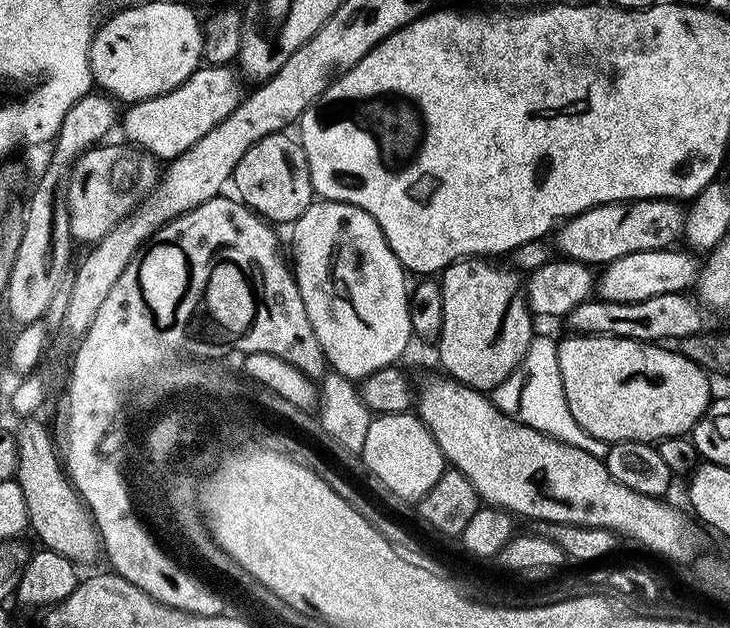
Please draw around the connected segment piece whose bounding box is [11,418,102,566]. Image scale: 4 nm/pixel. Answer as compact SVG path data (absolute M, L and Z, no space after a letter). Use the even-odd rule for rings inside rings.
M28 418L21 428L13 427L11 434L17 440L17 458L19 464L16 468L15 480L22 486L22 494L26 498L26 510L28 511L28 522L31 531L36 531L36 536L45 544L43 547L48 552L57 552L66 558L70 558L73 564L83 566L88 564L102 552L100 534L96 530L96 522L92 518L92 513L84 506L80 495L76 493L76 488L68 480L68 474L64 471L57 445L54 443L54 436L48 433L48 428L44 424L36 422L37 419Z

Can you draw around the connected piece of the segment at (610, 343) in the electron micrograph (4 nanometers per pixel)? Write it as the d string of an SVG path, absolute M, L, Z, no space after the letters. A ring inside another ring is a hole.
M575 334L565 335L565 340L562 339L557 343L556 349L558 350L558 370L562 374L562 390L566 394L566 406L570 406L570 414L574 414L574 422L578 422L578 426L582 426L582 430L586 430L586 434L590 434L594 438L599 440L607 440L609 442L615 442L617 440L643 440L645 442L659 442L662 440L668 440L671 436L684 436L685 434L691 433L692 427L698 422L698 418L702 418L702 414L708 409L710 401L713 399L714 393L712 388L708 385L709 373L705 369L701 368L700 365L696 364L690 358L686 358L679 350L670 349L668 346L661 346L659 343L647 344L641 340L627 340L626 338L614 338L613 336L577 336Z

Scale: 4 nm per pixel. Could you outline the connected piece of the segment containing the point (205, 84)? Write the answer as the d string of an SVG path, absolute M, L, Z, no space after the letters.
M201 66L197 68L194 74L190 74L190 78L186 78L186 82L182 82L182 86L161 96L146 98L136 104L127 105L122 112L123 139L143 152L150 153L151 156L156 157L157 161L169 162L175 159L176 156L182 155L184 151L194 146L200 138L205 137L210 130L218 126L239 106L242 101L239 79L241 80L241 77L238 75L237 69L232 66Z

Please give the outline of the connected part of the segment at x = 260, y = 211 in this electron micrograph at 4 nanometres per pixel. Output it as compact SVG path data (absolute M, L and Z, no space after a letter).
M283 132L260 139L241 158L232 177L232 184L233 186L235 184L239 192L237 193L239 199L247 204L257 215L274 224L278 224L278 222L295 223L297 218L301 217L314 202L315 197L312 175L310 174L309 162L306 158L304 147L293 135L292 137L288 135L290 134Z

